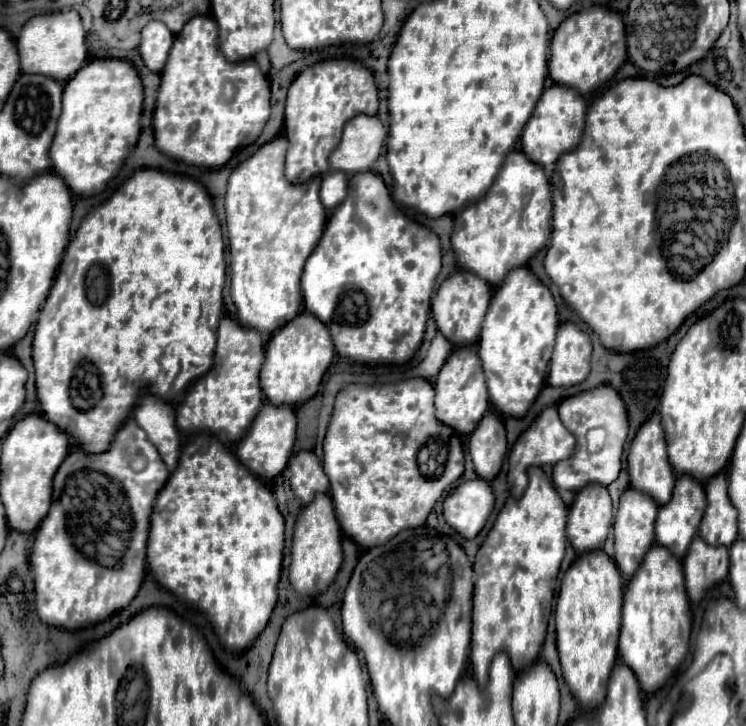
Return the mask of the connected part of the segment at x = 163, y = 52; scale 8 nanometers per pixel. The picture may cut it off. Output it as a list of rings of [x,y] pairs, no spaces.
[[[161,22],[147,24],[141,30],[139,52],[141,52],[141,58],[143,58],[145,66],[151,72],[157,72],[159,74],[163,70],[163,66],[167,62],[167,56],[169,56],[169,50],[173,46],[173,38],[175,36]]]

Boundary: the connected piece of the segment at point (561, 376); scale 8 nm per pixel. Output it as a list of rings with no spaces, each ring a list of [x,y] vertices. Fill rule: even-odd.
[[[565,322],[557,330],[557,344],[549,362],[549,386],[567,388],[583,382],[591,370],[591,338],[577,324]]]

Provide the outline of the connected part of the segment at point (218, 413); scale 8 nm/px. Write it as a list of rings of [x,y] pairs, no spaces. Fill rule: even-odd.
[[[223,318],[219,324],[213,368],[193,382],[177,408],[179,430],[209,430],[215,436],[225,436],[229,444],[239,442],[249,432],[255,416],[263,406],[263,392],[259,386],[263,352],[263,340],[259,332],[249,332],[249,328],[241,328],[241,324],[235,320]]]

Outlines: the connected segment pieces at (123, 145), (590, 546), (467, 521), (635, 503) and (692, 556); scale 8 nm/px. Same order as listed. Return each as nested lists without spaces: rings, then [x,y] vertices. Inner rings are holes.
[[[93,60],[77,72],[63,90],[63,110],[57,122],[57,132],[49,150],[55,174],[59,174],[69,190],[79,196],[97,196],[107,188],[107,182],[115,178],[125,164],[127,154],[137,144],[141,130],[143,110],[143,86],[135,68],[125,60]]]
[[[589,484],[589,488],[577,492],[575,502],[569,506],[567,518],[567,538],[577,552],[601,550],[609,536],[611,524],[613,510],[607,488]]]
[[[481,480],[459,484],[443,502],[445,522],[463,538],[473,540],[493,510],[493,490]]]
[[[627,488],[623,492],[613,524],[613,534],[615,534],[615,562],[619,566],[619,572],[627,578],[631,578],[639,570],[647,550],[653,546],[657,512],[659,508],[657,504],[653,504],[653,500],[649,500],[649,496],[641,496],[641,492],[633,492],[633,488]]]
[[[697,536],[683,560],[683,570],[685,570],[687,594],[691,602],[699,604],[715,584],[727,578],[729,550],[721,546],[713,548]]]

